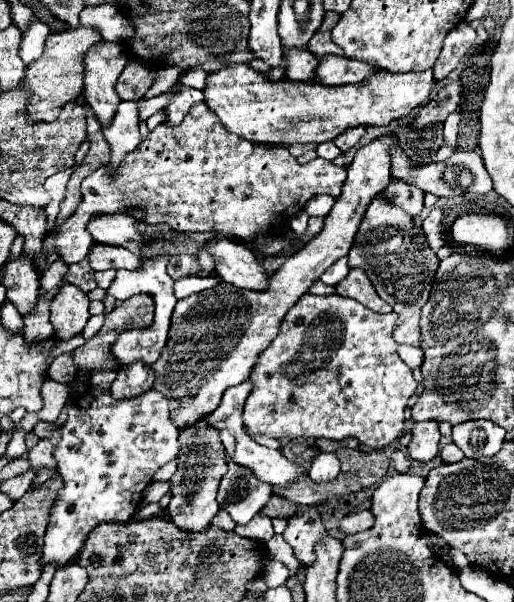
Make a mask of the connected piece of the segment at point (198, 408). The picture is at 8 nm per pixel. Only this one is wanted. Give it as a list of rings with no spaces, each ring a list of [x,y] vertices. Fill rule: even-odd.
[[[385,134],[357,150],[353,162],[347,166],[347,180],[341,196],[335,198],[331,212],[323,220],[321,232],[269,276],[269,286],[265,290],[241,290],[233,284],[221,282],[215,288],[177,302],[171,318],[169,340],[159,360],[151,364],[151,370],[155,372],[153,388],[169,400],[171,418],[179,428],[191,426],[199,418],[211,414],[229,386],[247,380],[253,362],[257,362],[257,354],[277,336],[279,324],[287,310],[309,290],[315,280],[321,278],[323,270],[349,252],[367,206],[391,178],[389,150],[393,146],[397,146],[397,136]]]

